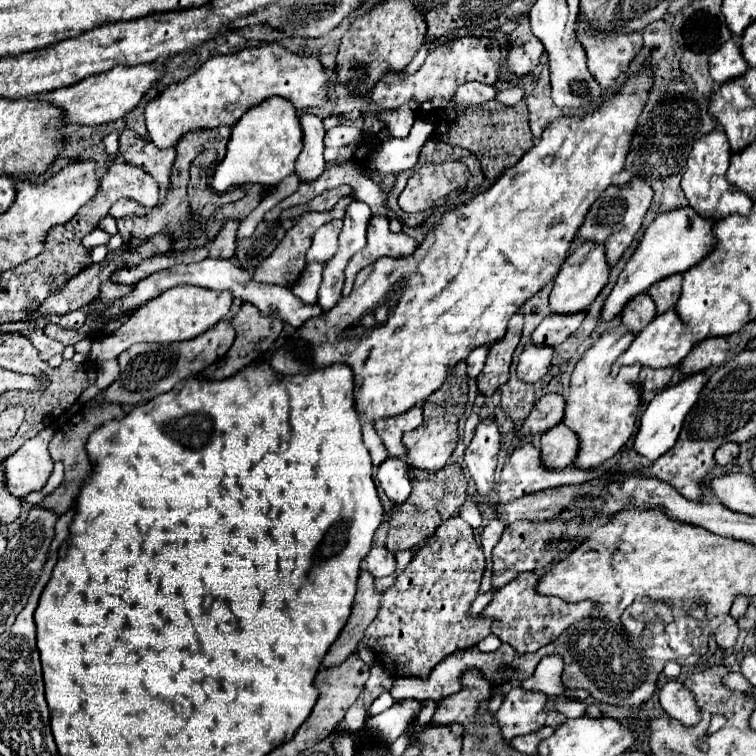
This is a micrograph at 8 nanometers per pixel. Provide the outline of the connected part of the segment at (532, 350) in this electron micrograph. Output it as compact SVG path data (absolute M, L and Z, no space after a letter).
M526 346L524 352L520 354L518 378L528 384L538 382L548 372L552 354L554 354L554 348L550 346Z

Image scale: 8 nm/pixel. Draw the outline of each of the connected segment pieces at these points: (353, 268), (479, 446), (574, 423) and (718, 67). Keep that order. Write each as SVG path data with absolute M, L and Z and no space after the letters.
M374 216L368 224L368 242L364 246L364 250L360 250L356 256L352 256L352 260L346 266L346 282L344 282L344 290L342 296L348 296L352 292L356 274L372 264L374 260L382 258L382 256L390 256L390 258L402 258L402 256L410 256L414 250L418 248L416 240L408 234L392 234L388 228L388 218L386 216Z
M492 420L480 422L472 442L464 452L466 470L476 484L476 492L480 498L488 498L494 488L498 450L500 450L500 434L496 424Z
M624 326L608 328L598 342L582 356L576 364L570 388L566 396L566 410L564 410L564 424L578 436L580 448L574 460L574 468L580 470L594 470L602 462L610 460L632 436L636 418L638 418L638 404L640 404L640 390L638 390L638 374L640 364L622 366L618 376L610 376L610 366L614 360L628 348L634 340L634 334L628 332Z
M734 40L724 42L710 56L710 74L718 84L724 84L736 76L742 76L748 70L748 64Z

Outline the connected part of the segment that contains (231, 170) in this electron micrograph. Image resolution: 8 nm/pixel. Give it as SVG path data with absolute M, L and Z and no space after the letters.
M268 98L252 106L240 122L232 128L228 152L216 166L212 176L212 188L216 192L228 192L240 184L276 186L294 172L294 162L302 150L302 130L298 122L298 110L286 98Z

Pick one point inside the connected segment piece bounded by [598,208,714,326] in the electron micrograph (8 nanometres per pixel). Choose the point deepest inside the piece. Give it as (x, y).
(675, 241)

